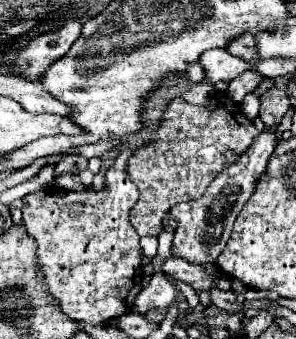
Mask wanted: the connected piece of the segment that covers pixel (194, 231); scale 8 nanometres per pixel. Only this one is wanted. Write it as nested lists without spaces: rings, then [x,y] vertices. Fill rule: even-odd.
[[[263,131],[235,165],[223,169],[209,183],[207,191],[199,199],[171,207],[169,213],[177,221],[177,229],[175,229],[173,243],[171,243],[173,257],[181,257],[189,261],[191,265],[207,265],[207,263],[213,265],[215,263],[215,259],[221,255],[223,247],[229,241],[229,235],[231,235],[231,229],[233,229],[233,223],[239,211],[245,207],[249,197],[255,193],[257,181],[265,175],[269,155],[273,153],[273,149],[275,149],[275,133]]]

